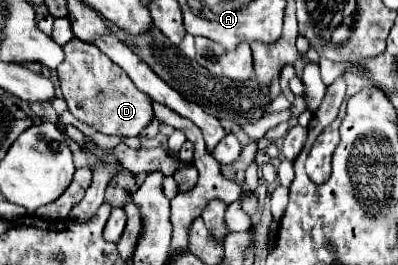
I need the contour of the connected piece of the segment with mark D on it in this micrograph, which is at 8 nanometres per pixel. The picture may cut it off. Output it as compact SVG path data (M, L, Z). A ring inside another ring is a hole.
M73 37L63 45L65 61L57 67L59 83L69 111L89 127L105 135L127 135L135 137L155 119L153 101L149 95L139 91L135 83L117 67L105 53L101 53L93 43L85 43Z

